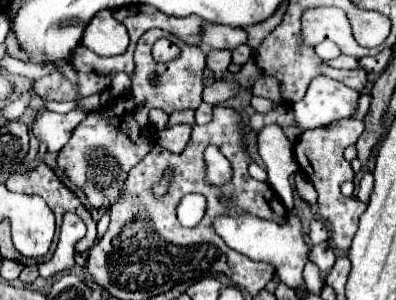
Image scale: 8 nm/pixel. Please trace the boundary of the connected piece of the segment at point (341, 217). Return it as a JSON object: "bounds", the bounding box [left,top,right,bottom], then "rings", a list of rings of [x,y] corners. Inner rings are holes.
{"bounds":[294,119,364,251],"rings":[[[341,119],[329,124],[328,128],[318,127],[312,131],[304,131],[300,141],[294,145],[294,155],[296,155],[300,169],[308,175],[308,179],[312,181],[312,185],[318,191],[318,207],[320,207],[318,213],[330,223],[332,239],[342,251],[350,249],[352,237],[358,229],[358,217],[364,213],[364,203],[352,197],[344,197],[340,193],[340,183],[346,179],[354,179],[352,165],[342,157],[342,151],[348,145],[354,145],[364,129],[363,120]]]}

